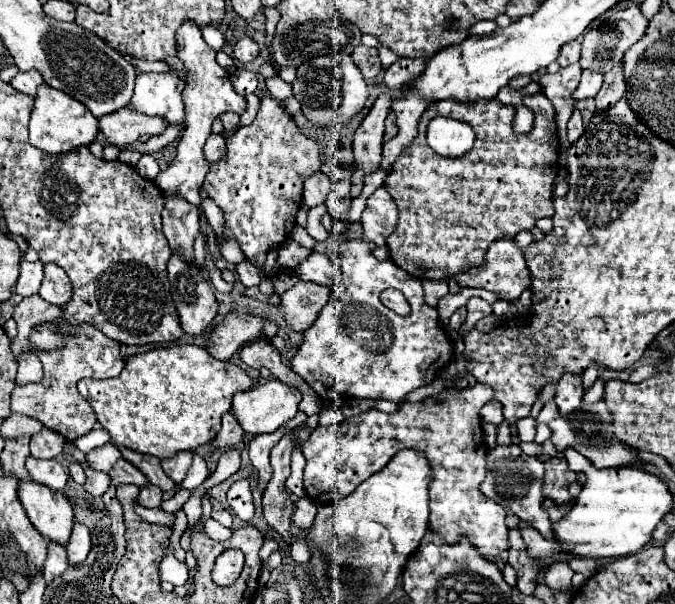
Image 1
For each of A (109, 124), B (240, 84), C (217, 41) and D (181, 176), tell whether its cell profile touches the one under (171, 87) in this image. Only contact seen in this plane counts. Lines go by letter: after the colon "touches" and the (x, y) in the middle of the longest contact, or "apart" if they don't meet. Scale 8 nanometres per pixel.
A: touches (151, 115)
B: apart
C: apart
D: touches (183, 103)

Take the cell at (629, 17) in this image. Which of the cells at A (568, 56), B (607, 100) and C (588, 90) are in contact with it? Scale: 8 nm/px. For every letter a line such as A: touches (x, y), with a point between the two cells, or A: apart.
A: touches (579, 50)
B: touches (612, 67)
C: touches (593, 71)

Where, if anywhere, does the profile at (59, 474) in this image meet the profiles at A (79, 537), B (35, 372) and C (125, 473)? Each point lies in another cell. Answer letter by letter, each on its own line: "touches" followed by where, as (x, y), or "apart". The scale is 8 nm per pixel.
A: apart
B: apart
C: apart

